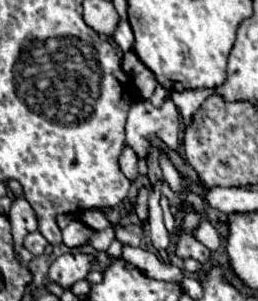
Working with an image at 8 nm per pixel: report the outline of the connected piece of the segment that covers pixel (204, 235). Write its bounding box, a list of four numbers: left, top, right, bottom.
[197,221,221,251]

